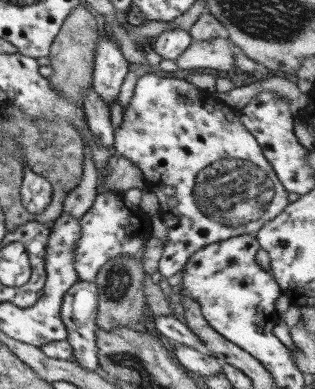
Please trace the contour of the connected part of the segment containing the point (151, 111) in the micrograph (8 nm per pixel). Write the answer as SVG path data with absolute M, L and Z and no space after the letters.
M154 73L142 74L137 80L130 105L126 110L123 110L121 126L114 129L113 147L116 148L121 157L126 157L128 161L132 161L140 167L144 174L145 188L158 197L161 205L159 211L162 216L166 217L165 224L168 231L167 243L163 246L163 255L159 262L158 271L166 278L172 277L172 275L176 275L178 271L182 270L184 265L188 263L188 259L205 245L223 242L239 235L256 234L267 221L282 213L289 204L289 193L286 192L286 189L278 180L271 163L266 160L260 145L256 142L256 138L242 124L240 110L232 105L225 104L222 100L218 101L214 94L197 88L184 78L166 78Z

